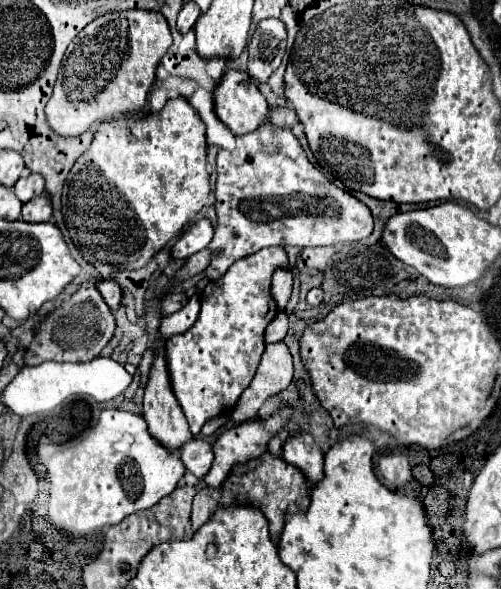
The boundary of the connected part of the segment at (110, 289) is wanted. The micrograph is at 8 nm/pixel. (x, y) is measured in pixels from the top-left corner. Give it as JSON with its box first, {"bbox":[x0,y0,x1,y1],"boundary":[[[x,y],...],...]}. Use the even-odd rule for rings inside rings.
{"bbox":[97,280,121,310],"boundary":[[[99,280],[97,282],[97,290],[101,292],[103,300],[107,302],[107,306],[111,310],[115,310],[119,306],[119,302],[121,302],[121,288],[119,288],[119,284],[115,284],[111,280]]]}

